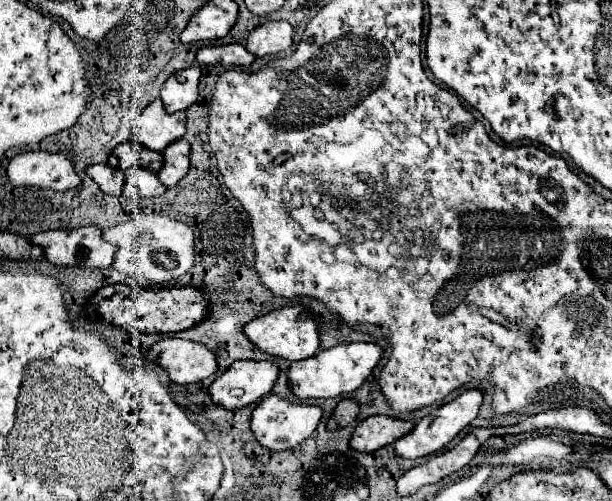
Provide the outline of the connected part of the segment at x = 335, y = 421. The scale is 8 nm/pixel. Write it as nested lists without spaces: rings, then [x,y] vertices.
[[[343,398],[327,420],[327,430],[337,430],[349,426],[359,414],[359,402],[355,398]]]

